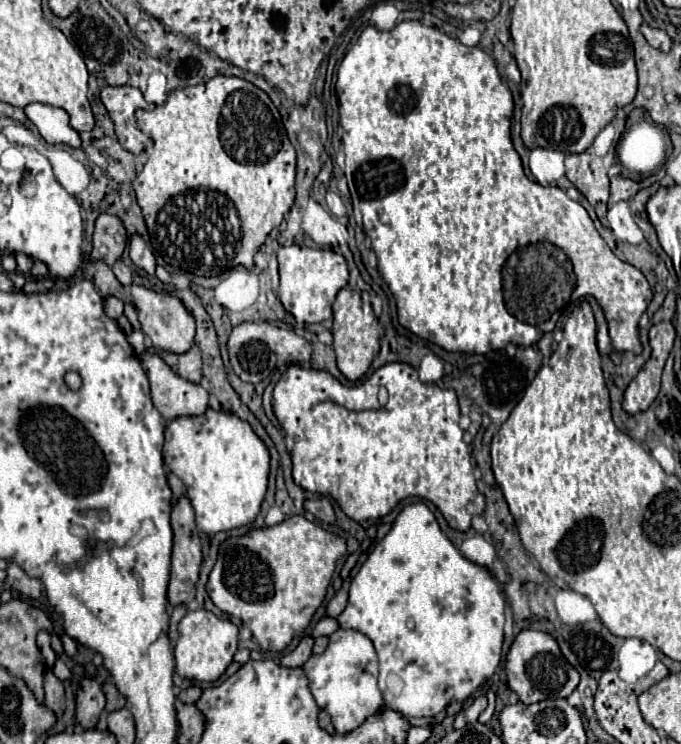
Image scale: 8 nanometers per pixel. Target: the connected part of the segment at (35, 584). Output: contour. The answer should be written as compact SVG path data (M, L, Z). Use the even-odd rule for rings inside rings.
M10 565L8 567L8 577L6 577L6 583L18 591L22 597L28 597L28 599L38 599L40 593L42 593L42 583L28 577L18 565Z

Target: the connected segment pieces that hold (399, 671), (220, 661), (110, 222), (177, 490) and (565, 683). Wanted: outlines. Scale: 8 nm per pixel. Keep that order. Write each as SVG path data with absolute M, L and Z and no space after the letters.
M412 503L400 511L390 533L374 547L352 579L350 601L338 615L338 623L342 629L364 633L374 643L380 663L378 687L386 707L408 717L434 717L446 705L468 699L500 665L504 597L500 583L488 569L458 553L430 509L424 503Z
M199 608L188 611L178 623L178 641L174 647L176 673L184 679L214 683L228 669L238 651L238 627L230 621L218 619L214 613Z
M100 213L92 235L92 251L98 259L104 259L110 267L122 257L128 243L124 223L110 213Z
M173 473L167 474L168 483L173 491L173 498L172 498L172 506L176 503L176 501L180 498L180 496L185 492L185 487L181 480L175 476Z
M524 629L516 635L508 653L506 675L508 675L508 687L516 691L520 701L526 705L546 699L568 697L580 683L578 671L564 659L558 643L548 633L534 629Z

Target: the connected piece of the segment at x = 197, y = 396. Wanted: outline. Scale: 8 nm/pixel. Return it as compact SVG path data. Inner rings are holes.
M144 351L140 355L140 363L150 379L152 401L166 421L206 413L208 391L202 385L176 377L176 373L172 373L172 369L168 369L168 365L156 353Z

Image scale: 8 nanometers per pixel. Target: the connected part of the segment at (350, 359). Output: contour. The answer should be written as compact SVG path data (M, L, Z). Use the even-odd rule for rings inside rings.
M344 287L332 305L334 311L334 325L332 325L332 335L334 335L334 351L336 351L336 361L338 369L342 375L350 381L358 381L370 367L372 359L380 351L380 338L384 335L384 329L375 317L372 305L367 292L358 292Z

